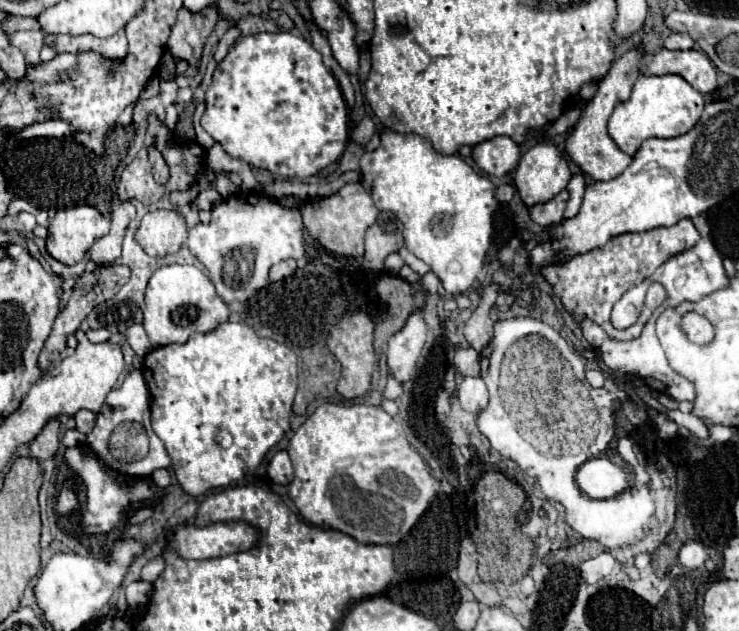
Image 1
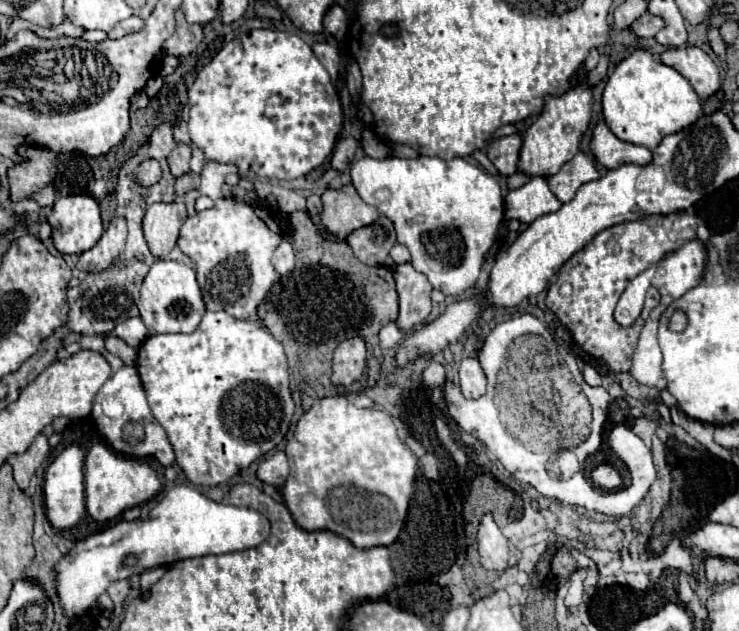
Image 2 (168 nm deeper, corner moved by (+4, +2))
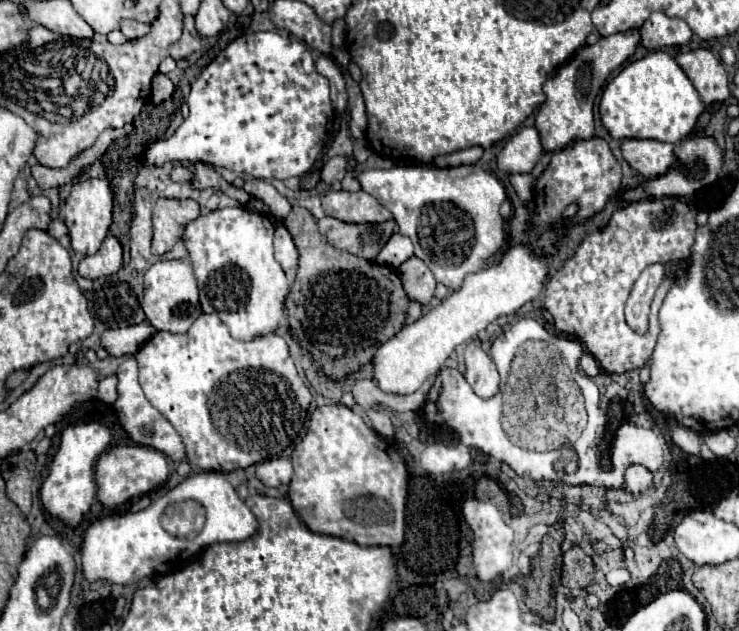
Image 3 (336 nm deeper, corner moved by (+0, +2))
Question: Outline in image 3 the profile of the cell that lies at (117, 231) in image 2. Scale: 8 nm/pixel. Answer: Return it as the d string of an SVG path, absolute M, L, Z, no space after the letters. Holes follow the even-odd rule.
M108 234L102 248L94 256L84 256L78 264L78 274L82 278L102 278L112 276L122 266L122 244L116 236Z

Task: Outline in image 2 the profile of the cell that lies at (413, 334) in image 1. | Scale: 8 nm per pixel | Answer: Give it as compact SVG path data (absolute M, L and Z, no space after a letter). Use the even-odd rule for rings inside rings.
M410 262L398 264L394 268L394 280L400 296L398 326L404 328L406 332L412 332L418 324L426 322L432 310L432 300L430 300L432 286L428 278L422 272L416 272Z

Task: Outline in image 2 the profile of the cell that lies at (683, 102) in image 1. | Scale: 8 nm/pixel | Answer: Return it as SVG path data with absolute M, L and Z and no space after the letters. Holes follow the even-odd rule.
M636 50L616 66L602 96L604 122L612 134L624 142L640 144L650 150L654 150L664 136L692 126L700 112L700 98L690 82L646 50Z

